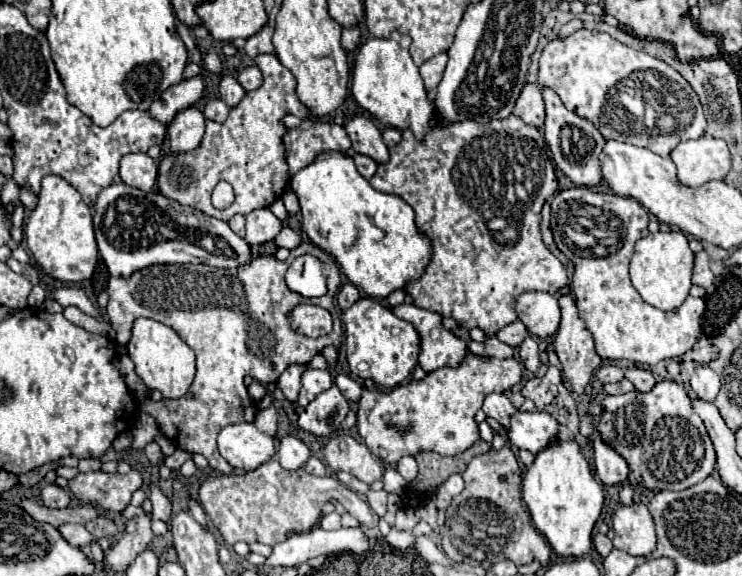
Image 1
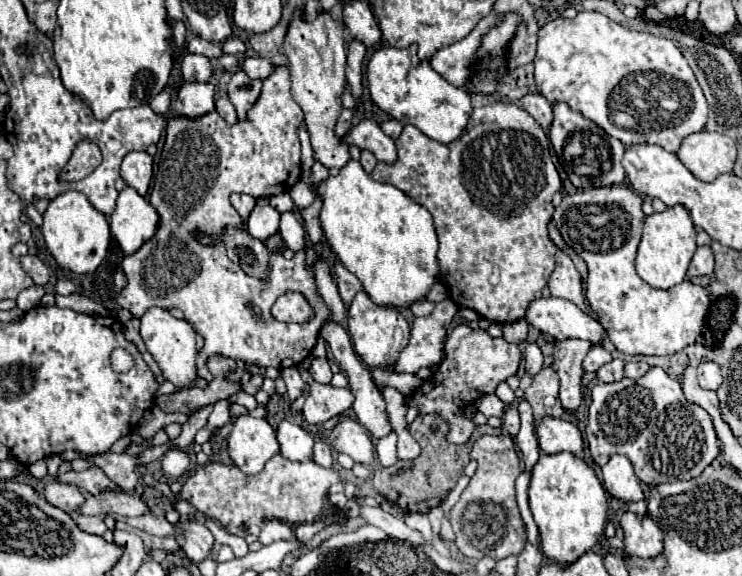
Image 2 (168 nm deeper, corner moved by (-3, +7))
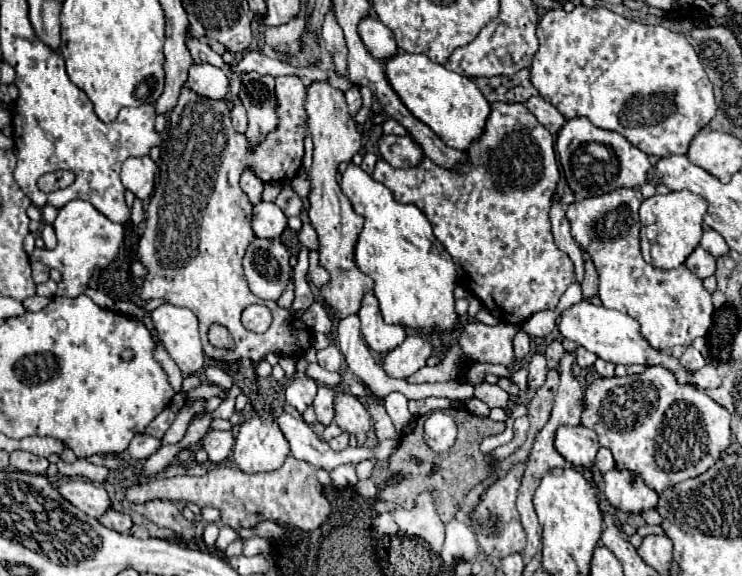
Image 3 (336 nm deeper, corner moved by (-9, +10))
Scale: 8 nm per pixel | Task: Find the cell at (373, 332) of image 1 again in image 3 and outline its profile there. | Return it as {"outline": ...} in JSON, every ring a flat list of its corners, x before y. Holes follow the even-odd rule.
{"outline":[[367,292,359,310,361,318,361,334,367,342,367,346,375,352,389,352,391,348,397,348,405,340,405,328,403,326,389,326,383,322,379,302,373,292]]}

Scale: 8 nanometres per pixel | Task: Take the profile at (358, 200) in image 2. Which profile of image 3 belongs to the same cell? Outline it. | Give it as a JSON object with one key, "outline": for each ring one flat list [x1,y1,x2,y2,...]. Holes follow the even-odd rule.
{"outline":[[349,164,343,172,341,190,351,200,355,212,365,218,363,232,355,246,355,262,361,272,375,280,373,292,385,322,415,328,425,336,437,330,443,334,457,332,461,328,453,296,457,270,423,212,413,204,395,202,383,184,375,182,355,164]]}

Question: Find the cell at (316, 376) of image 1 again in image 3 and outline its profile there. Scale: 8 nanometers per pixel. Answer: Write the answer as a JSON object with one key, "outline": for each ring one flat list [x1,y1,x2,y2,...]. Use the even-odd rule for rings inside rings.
{"outline":[[329,344,325,350,319,350,317,360,323,368,327,368,331,372,337,372,341,368,341,352,335,344]]}

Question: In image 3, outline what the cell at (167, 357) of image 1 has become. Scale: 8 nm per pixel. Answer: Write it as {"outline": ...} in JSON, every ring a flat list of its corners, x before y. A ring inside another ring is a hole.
{"outline":[[161,304,151,312,151,320,165,350,185,376,203,370,205,356,199,340,197,316,189,308]]}

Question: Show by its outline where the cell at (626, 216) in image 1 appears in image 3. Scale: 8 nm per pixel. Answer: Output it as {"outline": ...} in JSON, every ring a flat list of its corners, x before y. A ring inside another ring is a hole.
{"outline":[[619,188,607,196,585,198,567,208,571,234,591,256,599,272,599,298,605,308,629,314,641,324,643,336,653,348,667,350,687,346,695,338,705,337,713,324,715,308,711,294,705,294,701,278,685,268,659,270,647,264,639,250,639,204,643,196,637,188]]}

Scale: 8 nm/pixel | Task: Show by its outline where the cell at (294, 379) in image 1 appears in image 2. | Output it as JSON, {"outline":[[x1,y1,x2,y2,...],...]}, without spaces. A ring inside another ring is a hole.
{"outline":[[297,367,281,369,281,377,283,377,285,385,287,385,287,395,289,395,289,399,291,399,291,401,295,401,295,399,303,393,303,387,305,387,305,383,303,383,303,379,301,379,299,369,297,369]]}

